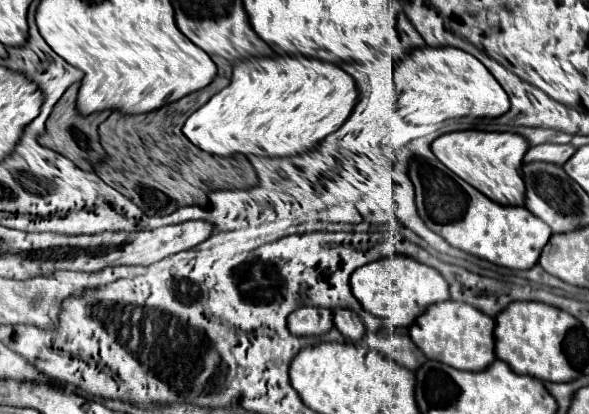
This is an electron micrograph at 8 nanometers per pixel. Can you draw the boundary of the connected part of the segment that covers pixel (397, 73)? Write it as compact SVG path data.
M416 48L410 54L406 54L401 60L396 61L393 69L397 102L396 107L399 116L404 120L412 120L414 124L438 124L450 118L462 118L462 116L474 116L474 118L498 118L510 110L508 94L504 88L494 80L494 76L476 60L472 54L456 48Z

